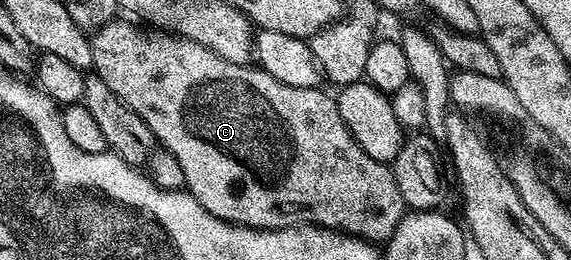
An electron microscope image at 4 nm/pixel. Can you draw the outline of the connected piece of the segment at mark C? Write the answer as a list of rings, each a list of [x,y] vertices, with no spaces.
[[[117,18],[110,24],[103,27],[92,40],[92,58],[94,59],[93,71],[152,130],[155,141],[165,151],[180,162],[180,170],[184,170],[185,191],[208,210],[216,218],[220,218],[229,224],[239,224],[245,228],[296,228],[299,226],[313,226],[316,228],[330,228],[334,232],[345,232],[348,236],[356,236],[359,240],[369,240],[371,242],[385,242],[390,239],[391,234],[396,230],[396,226],[402,217],[406,215],[408,209],[404,198],[400,198],[400,186],[396,186],[396,178],[390,164],[376,162],[376,158],[368,158],[364,150],[352,138],[348,126],[344,126],[344,118],[340,118],[338,101],[333,95],[322,92],[321,87],[301,88],[300,86],[288,86],[282,84],[272,74],[262,71],[257,66],[250,64],[237,64],[228,62],[220,54],[216,54],[211,48],[205,48],[197,40],[179,38],[172,40],[160,36],[145,36],[138,28],[133,28],[128,21]]]

